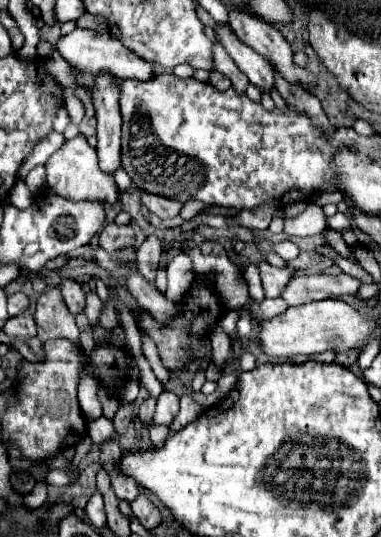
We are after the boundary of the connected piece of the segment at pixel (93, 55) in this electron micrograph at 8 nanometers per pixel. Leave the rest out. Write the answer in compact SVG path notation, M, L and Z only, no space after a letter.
M75 29L73 33L69 33L67 37L59 39L57 51L65 57L65 61L85 73L99 73L99 71L107 71L119 79L137 79L137 81L149 81L155 75L155 65L151 61L141 59L139 55L135 55L131 49L127 49L117 37L113 37L111 33L97 33L91 29Z

